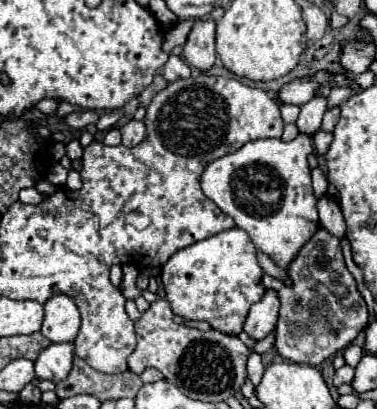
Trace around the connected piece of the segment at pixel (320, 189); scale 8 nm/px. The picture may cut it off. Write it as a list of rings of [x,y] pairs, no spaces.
[[[321,167],[313,169],[313,171],[311,171],[311,175],[313,175],[313,191],[315,191],[315,197],[317,197],[317,199],[321,199],[321,197],[327,193],[327,187],[329,187],[327,177],[323,175]]]

